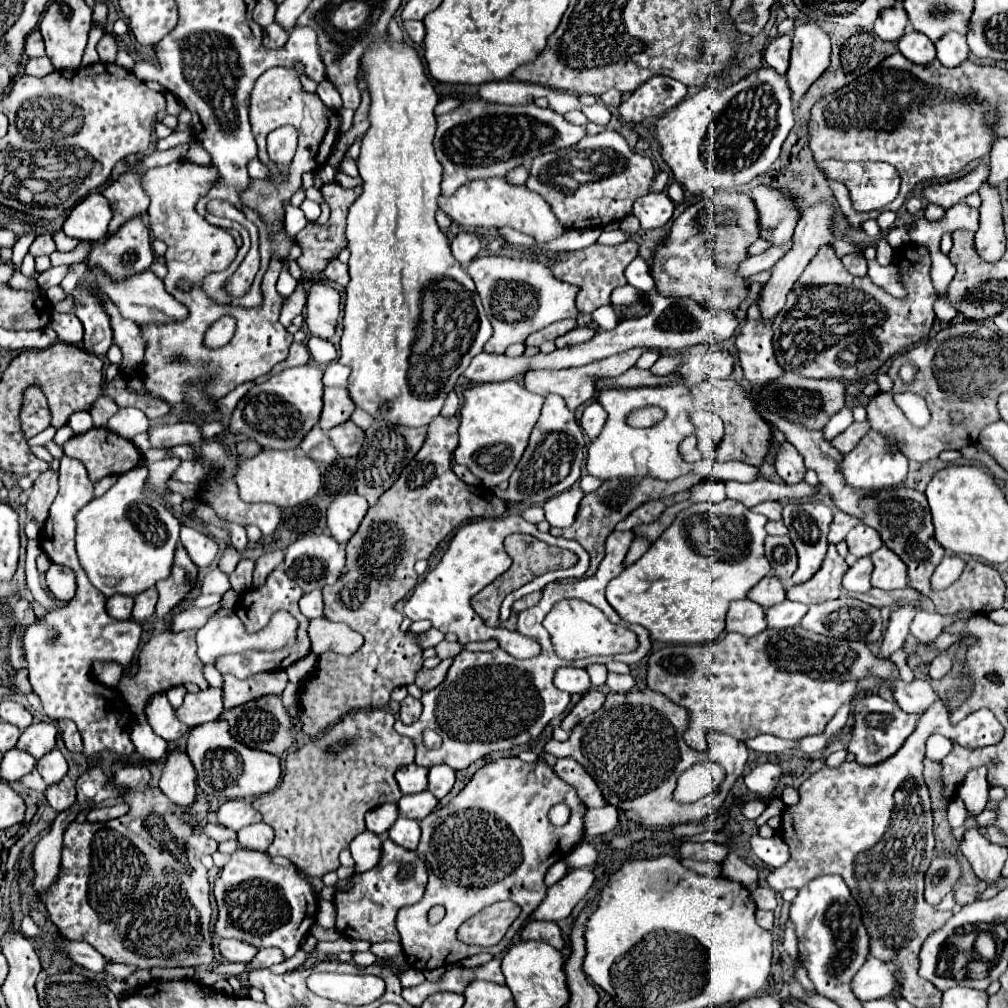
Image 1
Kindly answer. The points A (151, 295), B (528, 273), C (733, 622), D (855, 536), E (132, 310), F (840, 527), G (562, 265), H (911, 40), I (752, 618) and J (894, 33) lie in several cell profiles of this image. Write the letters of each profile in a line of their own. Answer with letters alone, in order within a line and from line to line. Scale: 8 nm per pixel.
A E
B
C I
D
F
G
H
J

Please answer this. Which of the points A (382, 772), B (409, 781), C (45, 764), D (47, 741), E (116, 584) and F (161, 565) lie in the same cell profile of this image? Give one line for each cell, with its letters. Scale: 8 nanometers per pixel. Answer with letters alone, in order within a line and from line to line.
A
B
C
D
E F

